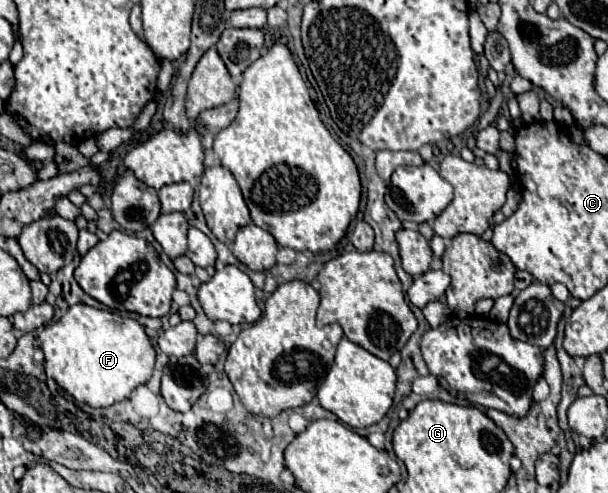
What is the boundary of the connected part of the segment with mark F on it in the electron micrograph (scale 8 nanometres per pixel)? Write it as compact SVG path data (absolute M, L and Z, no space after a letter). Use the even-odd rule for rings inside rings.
M88 304L70 306L58 322L48 324L38 334L38 342L46 354L46 376L54 378L70 396L92 408L104 408L126 400L136 386L150 380L156 360L154 346L140 322Z

